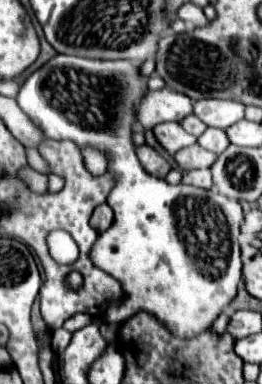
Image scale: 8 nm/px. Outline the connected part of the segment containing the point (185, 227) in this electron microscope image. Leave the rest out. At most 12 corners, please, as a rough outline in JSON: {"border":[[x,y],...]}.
{"border":[[58,54],[20,86],[46,138],[108,152],[92,264],[174,336],[242,278],[244,216],[140,166],[138,62]]}

